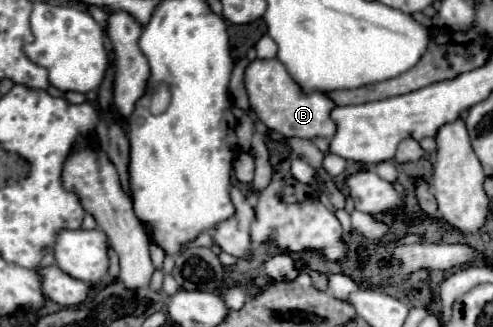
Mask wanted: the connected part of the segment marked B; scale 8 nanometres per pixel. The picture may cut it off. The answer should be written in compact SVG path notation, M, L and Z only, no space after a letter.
M253 60L245 68L243 82L251 108L269 130L275 130L287 138L297 136L307 140L315 136L331 138L335 134L335 124L329 118L329 112L335 104L323 92L303 92L279 60Z

